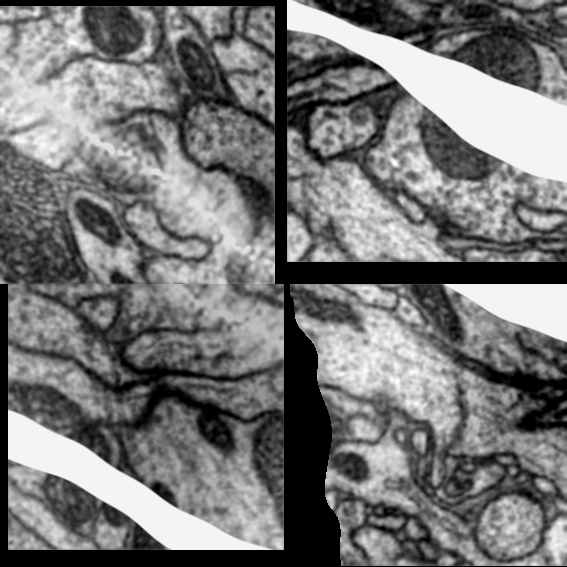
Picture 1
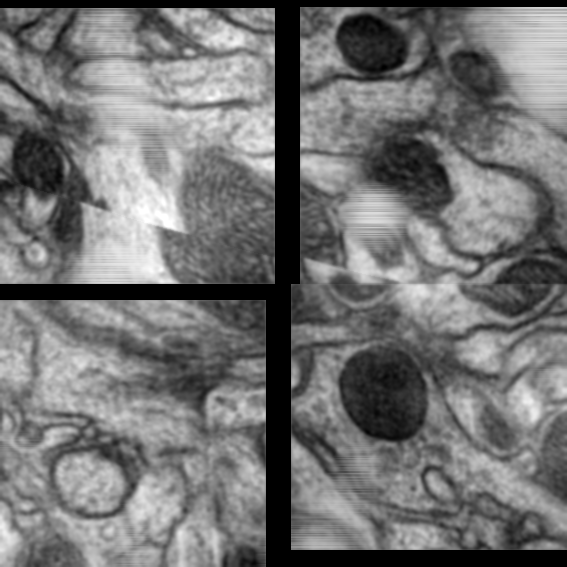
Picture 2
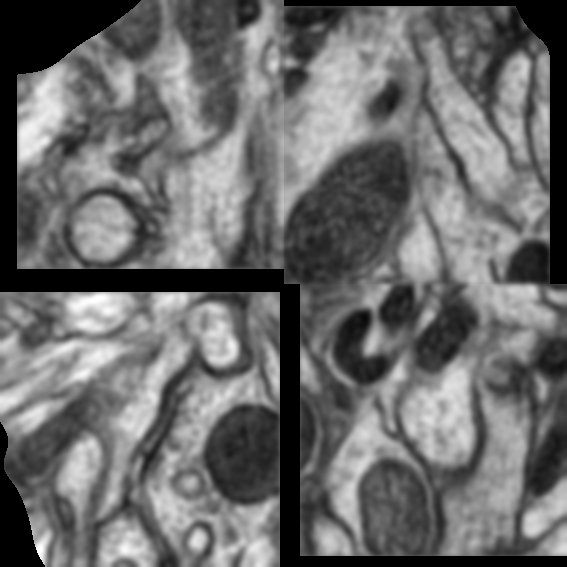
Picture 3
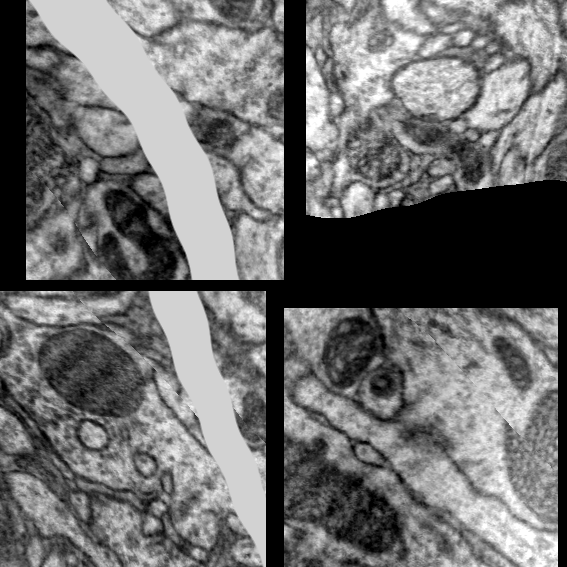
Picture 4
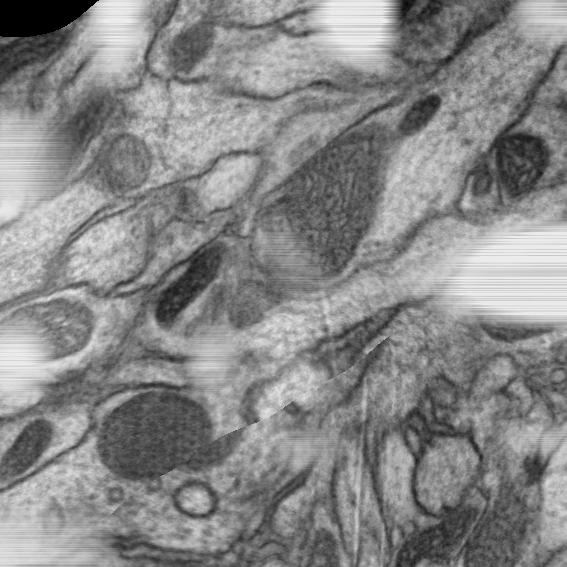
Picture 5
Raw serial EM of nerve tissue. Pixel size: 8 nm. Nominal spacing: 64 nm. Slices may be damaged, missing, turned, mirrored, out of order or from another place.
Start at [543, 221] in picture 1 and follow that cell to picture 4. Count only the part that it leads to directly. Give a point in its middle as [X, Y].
[145, 464]

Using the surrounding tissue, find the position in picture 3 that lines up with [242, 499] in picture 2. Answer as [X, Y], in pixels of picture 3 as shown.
[128, 379]

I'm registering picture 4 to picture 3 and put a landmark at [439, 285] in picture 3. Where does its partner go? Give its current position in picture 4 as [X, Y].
[131, 165]

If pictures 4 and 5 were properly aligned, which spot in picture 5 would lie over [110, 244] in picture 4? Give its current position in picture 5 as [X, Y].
[217, 295]

